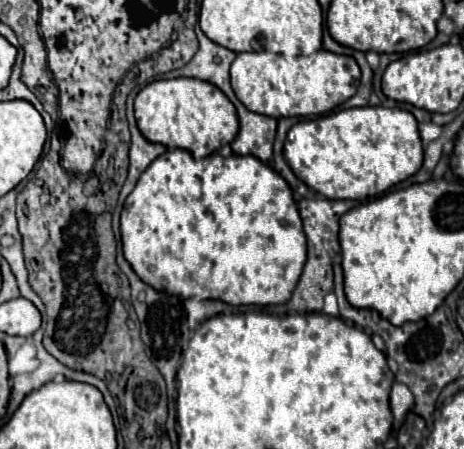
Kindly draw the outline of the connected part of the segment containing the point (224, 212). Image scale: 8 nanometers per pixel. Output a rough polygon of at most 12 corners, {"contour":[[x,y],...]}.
{"contour":[[168,149],[122,251],[152,289],[286,303],[306,263],[288,183]]}

